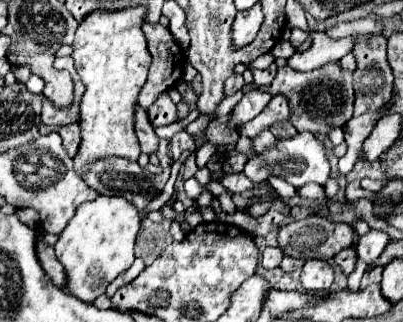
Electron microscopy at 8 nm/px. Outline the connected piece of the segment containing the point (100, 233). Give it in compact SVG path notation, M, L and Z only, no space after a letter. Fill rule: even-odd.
M99 195L77 209L73 221L63 229L55 245L57 259L67 271L67 291L85 303L93 303L105 293L105 287L135 259L135 239L141 229L139 209L125 197Z

